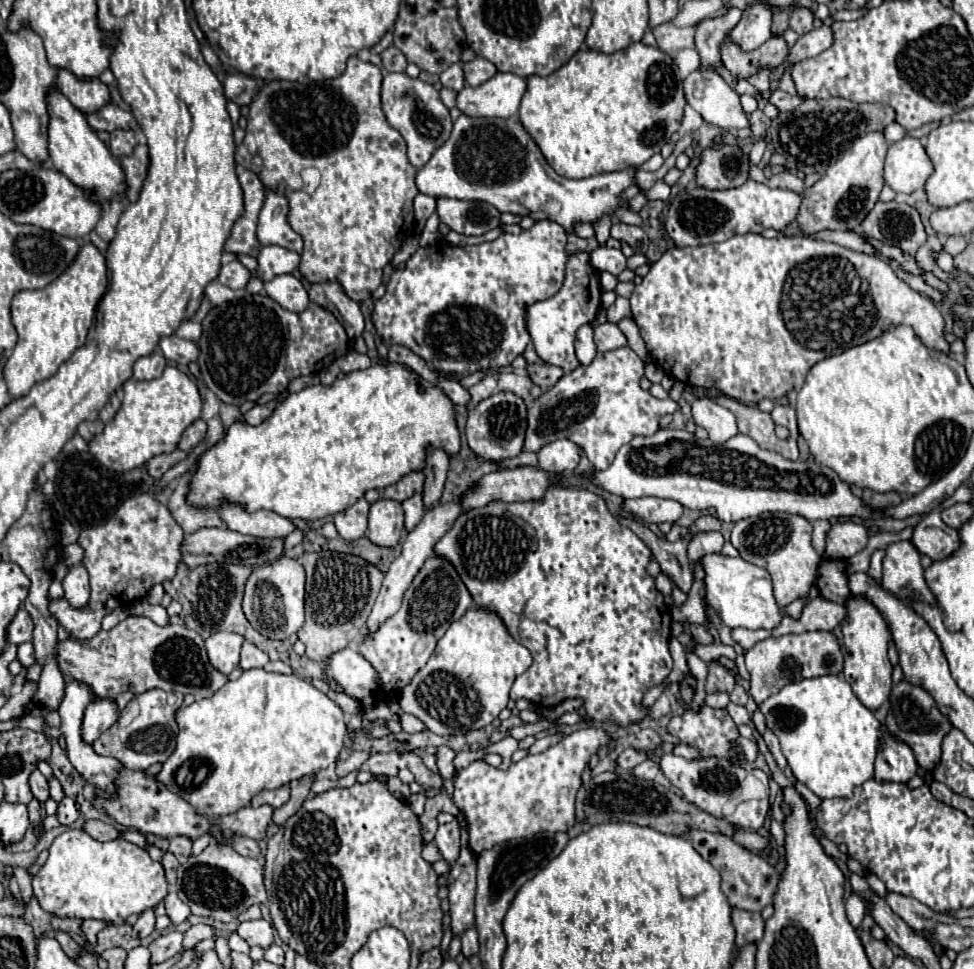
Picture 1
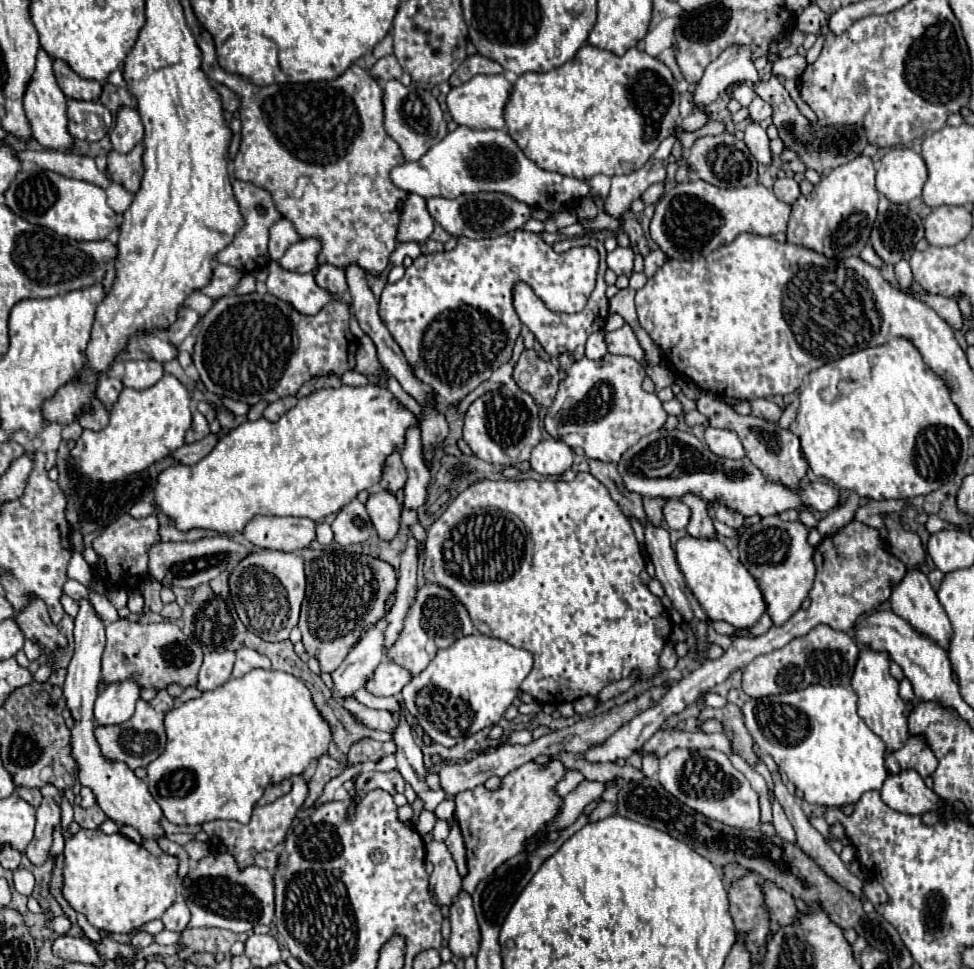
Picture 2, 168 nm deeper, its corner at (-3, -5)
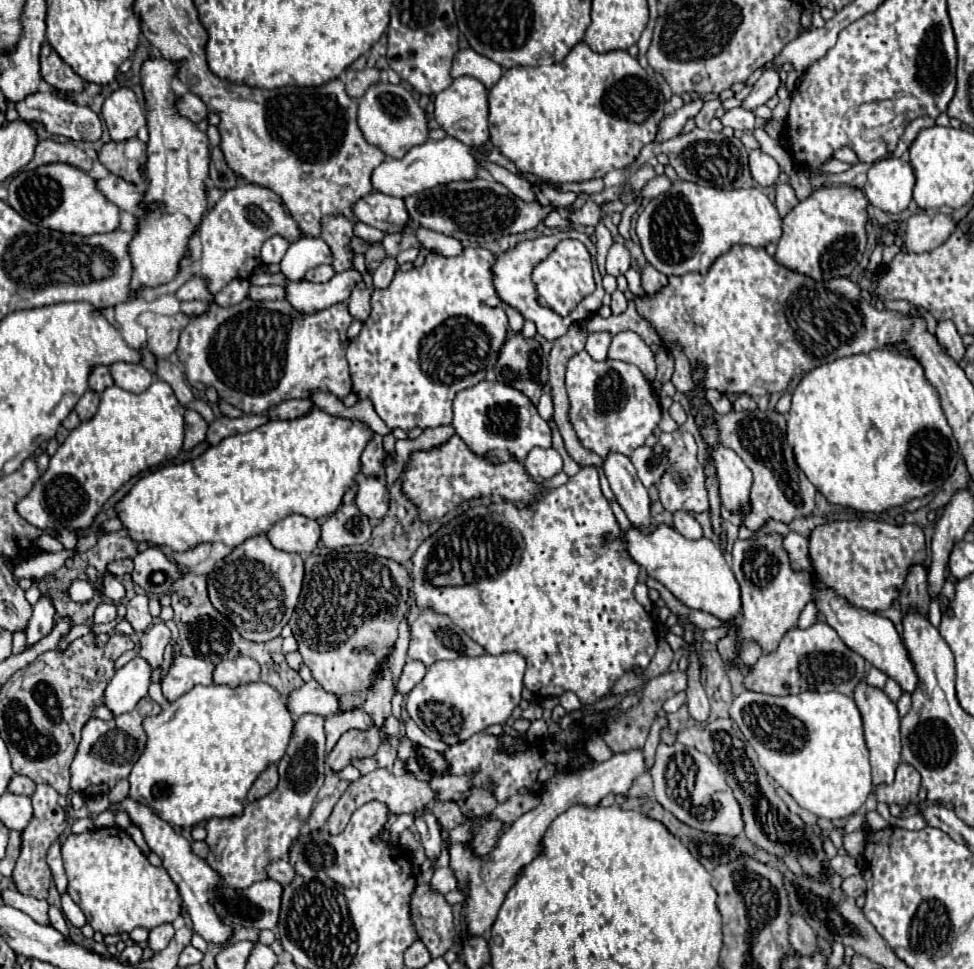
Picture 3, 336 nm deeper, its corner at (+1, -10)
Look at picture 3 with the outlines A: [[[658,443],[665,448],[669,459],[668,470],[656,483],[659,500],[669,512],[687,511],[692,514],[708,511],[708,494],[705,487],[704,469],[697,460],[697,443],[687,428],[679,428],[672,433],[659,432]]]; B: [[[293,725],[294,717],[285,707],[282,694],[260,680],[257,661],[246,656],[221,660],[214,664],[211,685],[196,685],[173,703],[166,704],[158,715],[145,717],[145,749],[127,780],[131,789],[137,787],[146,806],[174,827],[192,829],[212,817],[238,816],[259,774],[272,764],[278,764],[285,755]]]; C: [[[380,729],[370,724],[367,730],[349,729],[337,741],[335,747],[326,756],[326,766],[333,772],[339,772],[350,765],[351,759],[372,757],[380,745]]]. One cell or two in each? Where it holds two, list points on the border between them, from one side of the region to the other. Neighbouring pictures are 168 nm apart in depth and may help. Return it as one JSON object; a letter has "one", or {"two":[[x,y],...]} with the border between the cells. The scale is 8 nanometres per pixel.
{"A":"one","B":{"two":[[259,680],[233,687],[224,684],[212,684]]},"C":"one"}

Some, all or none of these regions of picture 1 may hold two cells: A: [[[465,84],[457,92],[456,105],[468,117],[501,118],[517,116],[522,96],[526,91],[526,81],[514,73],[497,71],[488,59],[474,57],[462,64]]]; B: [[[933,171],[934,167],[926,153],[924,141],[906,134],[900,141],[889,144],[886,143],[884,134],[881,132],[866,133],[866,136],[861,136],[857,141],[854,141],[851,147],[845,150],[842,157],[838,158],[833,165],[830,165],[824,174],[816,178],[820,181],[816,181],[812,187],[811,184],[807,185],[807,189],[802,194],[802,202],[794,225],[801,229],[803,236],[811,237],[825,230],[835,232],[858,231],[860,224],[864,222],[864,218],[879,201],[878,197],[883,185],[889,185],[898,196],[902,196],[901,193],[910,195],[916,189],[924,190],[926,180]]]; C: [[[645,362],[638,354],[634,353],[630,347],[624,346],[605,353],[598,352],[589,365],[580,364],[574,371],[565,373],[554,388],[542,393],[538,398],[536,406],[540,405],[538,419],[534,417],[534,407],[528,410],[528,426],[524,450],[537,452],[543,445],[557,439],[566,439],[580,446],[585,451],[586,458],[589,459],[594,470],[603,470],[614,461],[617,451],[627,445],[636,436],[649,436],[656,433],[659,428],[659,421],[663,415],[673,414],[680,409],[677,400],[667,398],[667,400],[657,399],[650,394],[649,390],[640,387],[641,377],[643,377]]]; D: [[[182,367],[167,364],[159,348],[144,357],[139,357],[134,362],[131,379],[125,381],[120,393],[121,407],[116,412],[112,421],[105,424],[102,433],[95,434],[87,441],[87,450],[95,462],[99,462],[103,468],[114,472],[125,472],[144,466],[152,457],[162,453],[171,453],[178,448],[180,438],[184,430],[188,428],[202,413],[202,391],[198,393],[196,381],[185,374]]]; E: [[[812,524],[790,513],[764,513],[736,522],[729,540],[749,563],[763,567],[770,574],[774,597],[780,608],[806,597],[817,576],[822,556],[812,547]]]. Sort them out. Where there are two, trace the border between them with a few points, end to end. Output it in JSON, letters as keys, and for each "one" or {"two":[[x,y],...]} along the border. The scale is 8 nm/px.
{"A":{"two":[[497,72],[476,86],[465,84]]},"B":{"two":[[889,144],[886,149],[882,169],[884,184]]},"C":"one","D":{"two":[[167,364],[163,371],[155,378],[149,380],[131,378]]},"E":"one"}

